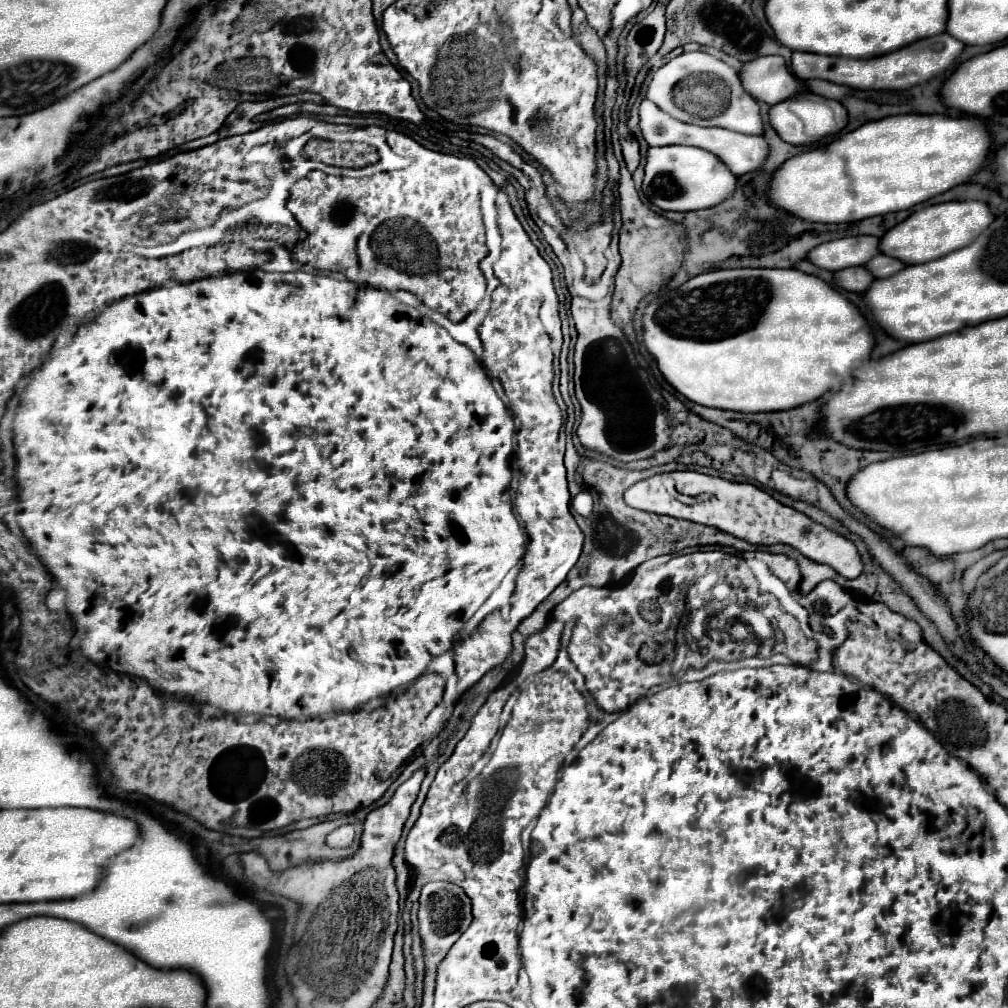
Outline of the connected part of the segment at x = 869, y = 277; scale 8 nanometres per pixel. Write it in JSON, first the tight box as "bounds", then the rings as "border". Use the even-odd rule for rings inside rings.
{"bounds":[835,266,875,292],"border":[[[863,266],[845,268],[845,270],[835,272],[837,286],[841,286],[843,290],[849,290],[849,292],[865,292],[873,280],[875,280],[875,276]]]}

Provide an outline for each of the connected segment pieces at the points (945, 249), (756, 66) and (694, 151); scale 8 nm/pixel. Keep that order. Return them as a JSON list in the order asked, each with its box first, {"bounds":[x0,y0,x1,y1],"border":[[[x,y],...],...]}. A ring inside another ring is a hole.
[{"bounds":[881,200,995,264],"border":[[[965,200],[965,202],[945,202],[927,206],[907,220],[891,228],[881,238],[881,250],[893,258],[903,260],[905,264],[925,264],[929,260],[937,260],[955,252],[963,246],[969,246],[987,226],[993,222],[995,216],[985,202],[979,200]]]},{"bounds":[741,56,803,106],"border":[[[763,56],[743,64],[741,82],[749,94],[771,106],[803,92],[799,80],[785,68],[781,56]]]},{"bounds":[643,146,737,210],"border":[[[663,146],[649,148],[647,166],[643,178],[643,190],[647,198],[661,210],[703,210],[717,206],[733,196],[737,176],[711,152],[695,146]]]}]

